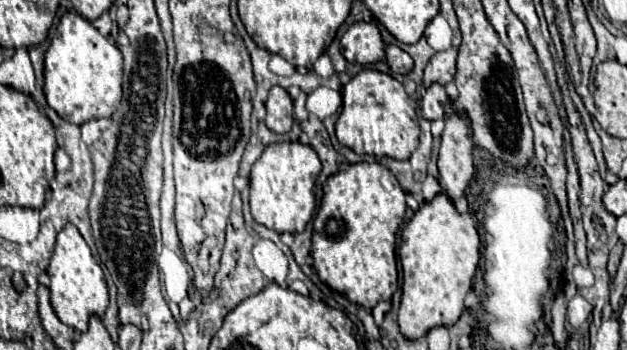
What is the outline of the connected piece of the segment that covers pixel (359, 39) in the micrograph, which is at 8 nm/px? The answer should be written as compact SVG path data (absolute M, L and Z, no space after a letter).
M353 23L343 39L341 39L341 49L347 61L351 63L361 63L361 65L371 65L377 63L385 57L385 47L379 35L379 29L375 23Z

